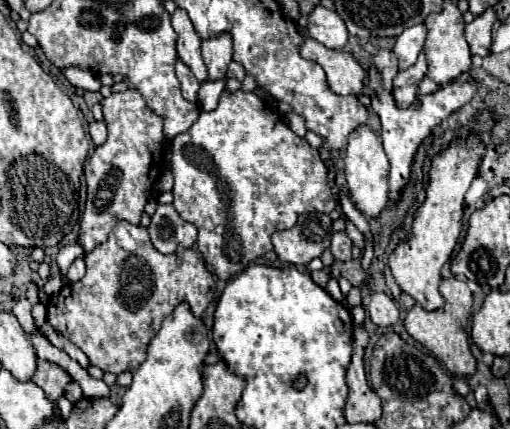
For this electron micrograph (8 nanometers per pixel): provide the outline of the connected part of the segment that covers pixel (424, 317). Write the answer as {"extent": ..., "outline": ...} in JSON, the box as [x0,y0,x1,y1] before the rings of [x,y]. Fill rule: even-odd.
{"extent":[404,279,476,377],"outline":[[[444,279],[440,285],[440,293],[446,299],[446,305],[436,309],[436,311],[424,311],[418,303],[406,313],[404,319],[404,327],[406,331],[418,341],[422,343],[428,351],[432,351],[438,361],[452,373],[452,375],[460,375],[460,377],[468,377],[474,375],[476,371],[476,359],[470,353],[470,345],[468,345],[468,321],[472,315],[472,293],[466,285],[466,281],[462,279]]]}

